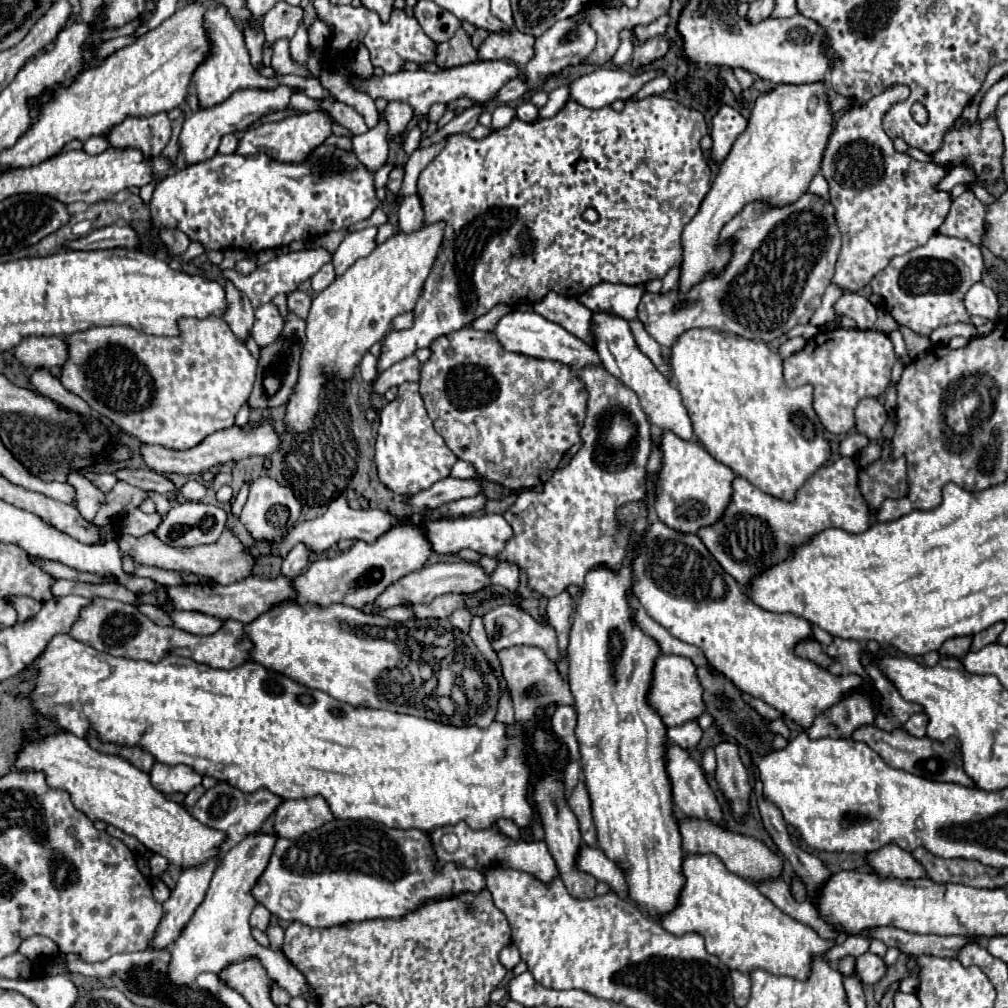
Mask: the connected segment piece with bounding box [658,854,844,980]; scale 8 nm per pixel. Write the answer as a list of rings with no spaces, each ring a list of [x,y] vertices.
[[[686,854],[682,860],[682,876],[686,878],[686,882],[680,890],[678,902],[674,910],[658,918],[658,924],[676,936],[684,932],[702,934],[706,940],[706,950],[718,956],[730,970],[740,970],[748,974],[754,968],[762,968],[770,974],[784,974],[794,976],[798,980],[806,980],[812,964],[812,954],[822,956],[830,946],[840,944],[840,940],[844,940],[842,936],[838,936],[838,940],[822,940],[810,926],[780,912],[780,908],[776,908],[750,880],[728,872],[716,854]]]

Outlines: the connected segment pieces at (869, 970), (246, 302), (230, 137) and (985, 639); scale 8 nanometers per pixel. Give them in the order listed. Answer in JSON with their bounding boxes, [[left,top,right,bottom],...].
[[856,952,886,984],[224,282,254,344],[218,134,238,154],[972,622,1004,650]]

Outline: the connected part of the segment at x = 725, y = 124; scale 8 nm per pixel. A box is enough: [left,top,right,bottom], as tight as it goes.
[710,104,748,162]

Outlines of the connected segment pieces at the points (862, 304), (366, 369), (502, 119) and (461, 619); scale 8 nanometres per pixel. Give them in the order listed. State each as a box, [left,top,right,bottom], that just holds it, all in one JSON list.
[[836,292,878,330],[360,352,378,382],[490,104,516,130],[448,608,472,632]]

